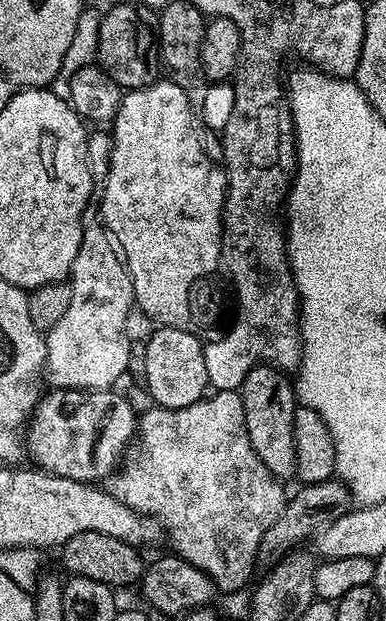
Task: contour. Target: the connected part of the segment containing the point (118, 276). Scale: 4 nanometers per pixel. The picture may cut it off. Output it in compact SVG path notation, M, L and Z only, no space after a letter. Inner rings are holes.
M93 208L86 210L81 220L81 243L71 271L71 285L71 304L63 320L47 332L45 339L48 385L62 390L107 390L116 387L116 382L129 366L125 325L129 322L129 309L132 311L135 306L133 285L116 241L105 229L100 213Z

